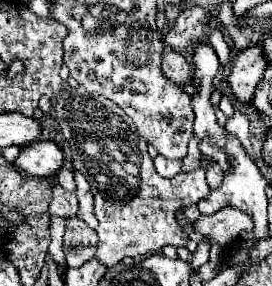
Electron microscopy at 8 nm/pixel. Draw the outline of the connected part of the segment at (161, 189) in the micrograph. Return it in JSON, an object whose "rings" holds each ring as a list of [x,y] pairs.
{"rings":[[[68,87],[56,97],[54,119],[60,125],[64,141],[70,145],[74,171],[80,171],[88,179],[90,189],[94,193],[94,215],[98,219],[98,227],[96,227],[98,245],[96,245],[94,259],[102,261],[102,265],[106,265],[106,267],[112,267],[112,265],[120,263],[124,257],[140,259],[140,257],[156,253],[164,245],[174,245],[174,247],[186,245],[188,235],[180,229],[174,215],[178,209],[182,209],[186,205],[196,205],[202,197],[206,197],[210,187],[206,183],[204,171],[200,171],[200,169],[190,172],[180,171],[171,179],[160,177],[154,169],[150,155],[148,155],[146,139],[138,135],[130,117],[110,99],[90,95],[82,87],[76,87],[76,89]]]}

